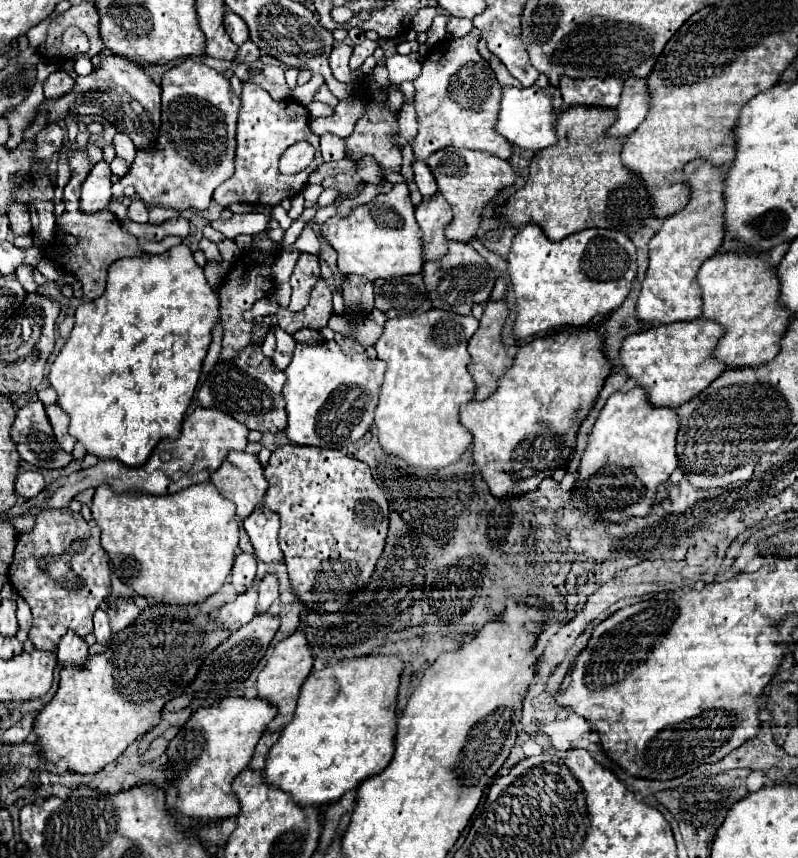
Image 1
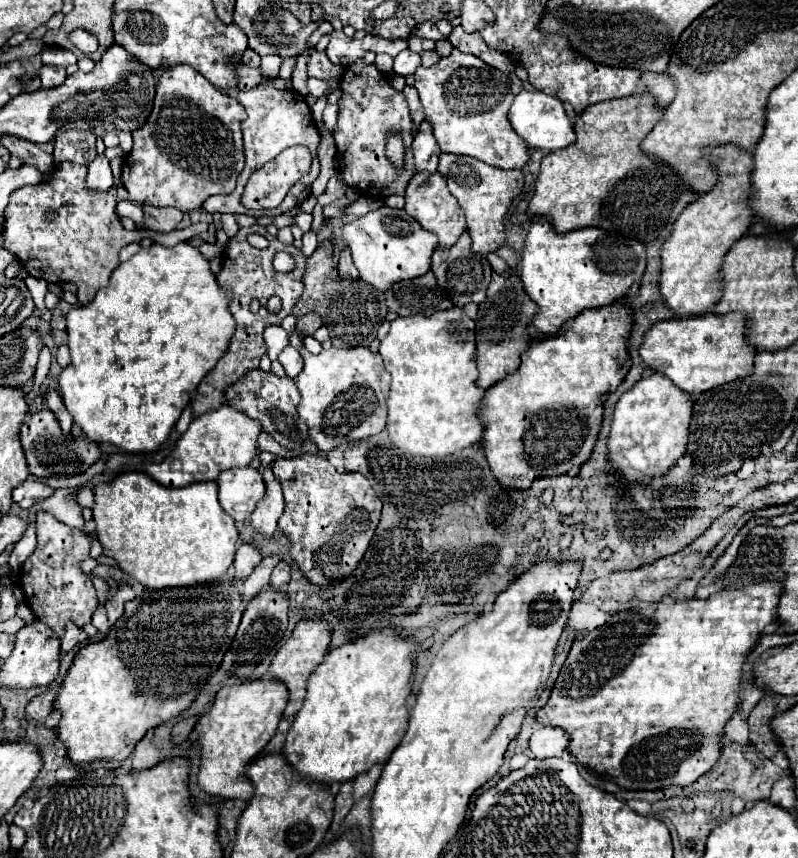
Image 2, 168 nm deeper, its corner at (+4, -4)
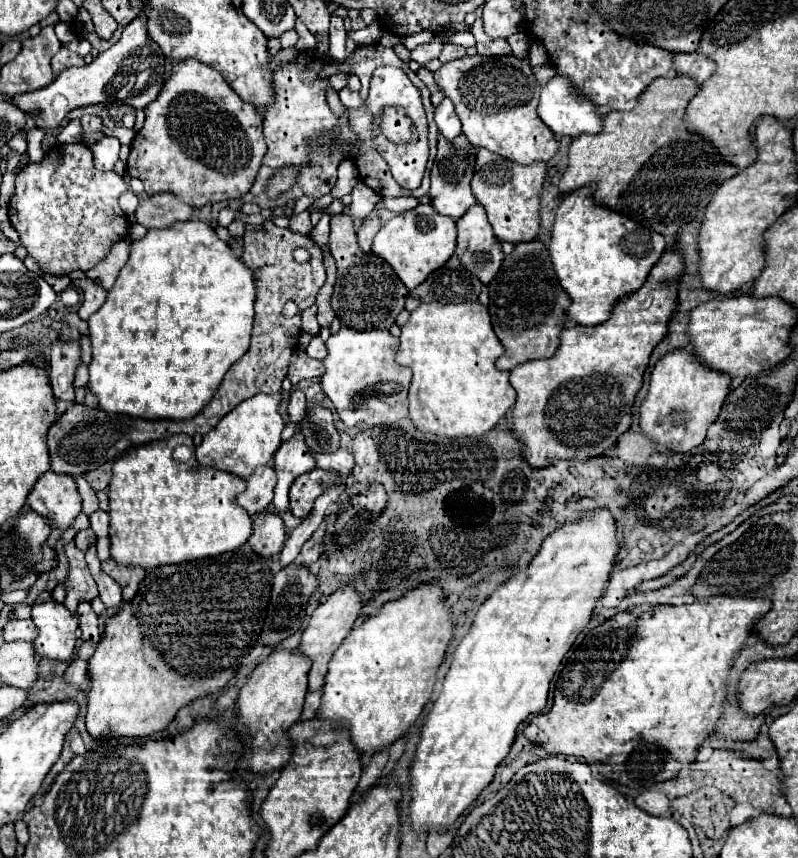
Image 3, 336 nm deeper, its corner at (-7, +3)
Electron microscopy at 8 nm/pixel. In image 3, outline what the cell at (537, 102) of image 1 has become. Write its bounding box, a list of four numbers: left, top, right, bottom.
[538,77,602,137]

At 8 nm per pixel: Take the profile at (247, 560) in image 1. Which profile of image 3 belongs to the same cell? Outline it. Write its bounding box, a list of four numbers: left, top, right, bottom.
[248,513,286,557]

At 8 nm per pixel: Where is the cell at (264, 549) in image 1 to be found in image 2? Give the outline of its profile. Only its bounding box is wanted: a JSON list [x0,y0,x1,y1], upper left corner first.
[251,466,285,536]

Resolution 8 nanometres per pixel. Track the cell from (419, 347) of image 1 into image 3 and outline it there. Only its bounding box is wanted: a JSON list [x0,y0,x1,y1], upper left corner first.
[396,303,516,439]

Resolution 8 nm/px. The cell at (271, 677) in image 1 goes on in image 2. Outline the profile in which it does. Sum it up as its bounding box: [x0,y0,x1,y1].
[271,620,333,718]

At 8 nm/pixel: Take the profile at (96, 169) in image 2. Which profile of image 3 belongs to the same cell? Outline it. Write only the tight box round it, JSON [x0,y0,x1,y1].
[92,137,120,171]

